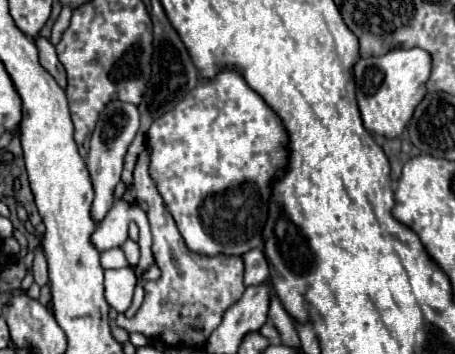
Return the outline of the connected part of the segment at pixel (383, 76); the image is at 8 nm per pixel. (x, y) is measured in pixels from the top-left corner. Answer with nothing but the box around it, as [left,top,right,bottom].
[354,47,432,137]

